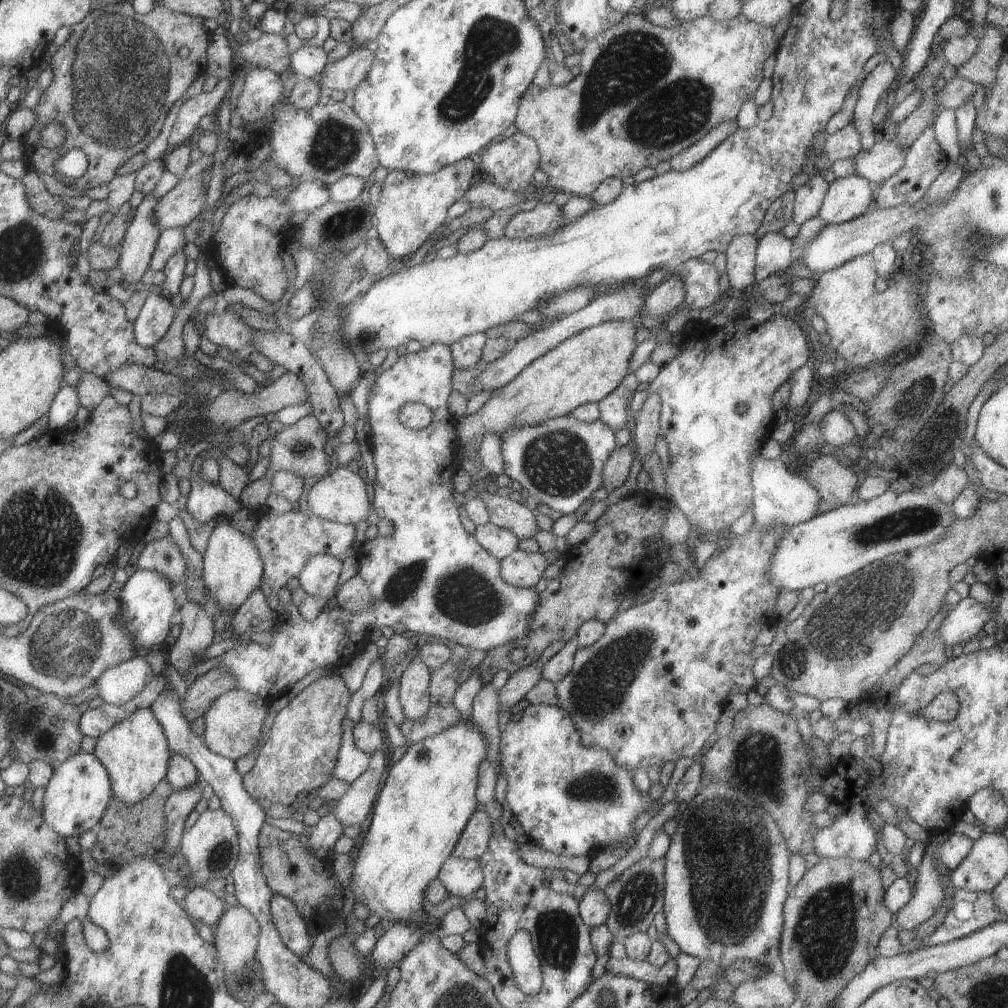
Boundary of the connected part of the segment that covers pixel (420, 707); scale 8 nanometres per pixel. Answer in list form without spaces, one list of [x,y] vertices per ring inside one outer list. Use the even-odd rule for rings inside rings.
[[[423,660],[407,664],[399,679],[398,698],[403,717],[407,720],[421,720],[429,710],[429,670]]]

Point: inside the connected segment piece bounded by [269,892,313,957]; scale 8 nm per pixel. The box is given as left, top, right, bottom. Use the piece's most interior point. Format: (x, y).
(293, 932)

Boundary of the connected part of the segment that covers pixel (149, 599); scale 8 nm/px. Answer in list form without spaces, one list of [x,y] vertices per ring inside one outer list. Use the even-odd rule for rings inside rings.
[[[137,569],[119,592],[119,608],[121,616],[125,622],[125,632],[131,636],[135,649],[138,648],[157,648],[165,640],[171,629],[170,618],[179,606],[175,605],[172,589],[175,584],[167,582],[161,574],[153,570]]]

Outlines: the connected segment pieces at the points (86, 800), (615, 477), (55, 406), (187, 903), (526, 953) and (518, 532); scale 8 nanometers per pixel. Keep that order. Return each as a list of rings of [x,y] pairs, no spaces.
[[[80,750],[60,762],[50,776],[44,788],[41,816],[45,824],[63,838],[73,838],[94,828],[100,821],[103,811],[112,798],[109,776],[105,767],[94,754]]]
[[[630,444],[616,446],[607,458],[603,470],[601,470],[601,480],[603,480],[601,487],[611,492],[621,486],[629,474],[629,468],[634,457]]]
[[[63,384],[53,397],[47,412],[49,430],[68,429],[79,406],[75,385]]]
[[[206,886],[195,887],[187,891],[180,902],[187,914],[208,926],[211,931],[217,928],[223,914],[223,903],[220,894]]]
[[[516,930],[507,940],[507,960],[514,981],[523,994],[535,995],[540,985],[540,959],[534,952],[531,937]]]
[[[486,489],[477,490],[477,498],[485,502],[489,523],[509,530],[513,536],[531,538],[540,529],[535,524],[535,513],[532,505],[522,506],[508,498],[502,498],[496,493],[489,494]]]

